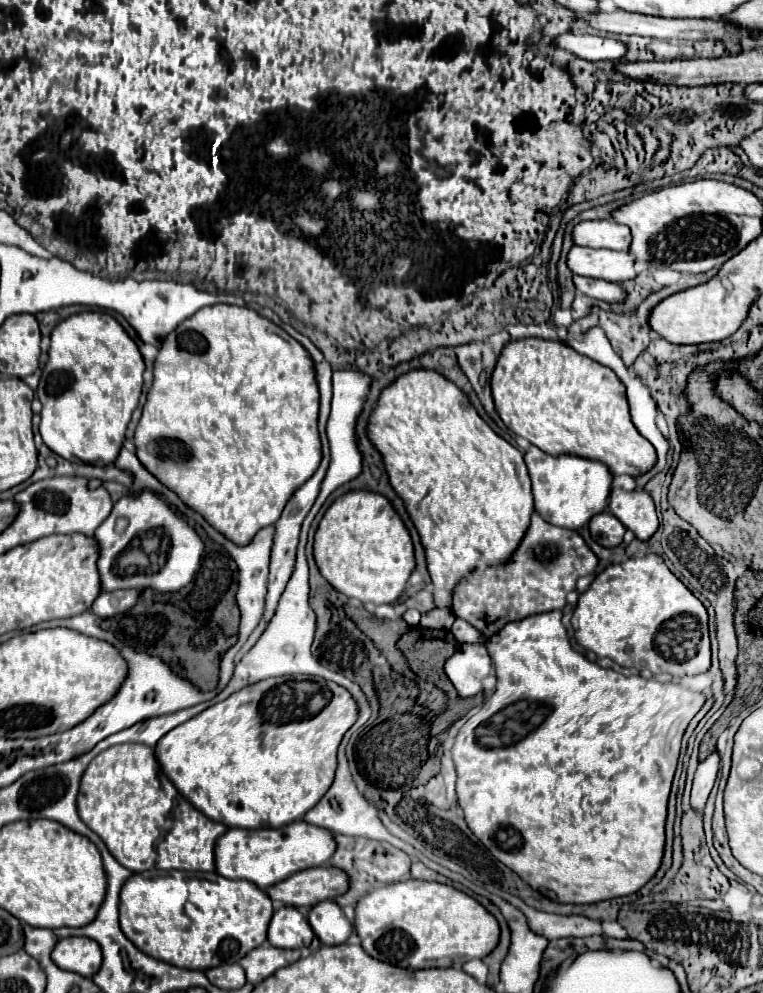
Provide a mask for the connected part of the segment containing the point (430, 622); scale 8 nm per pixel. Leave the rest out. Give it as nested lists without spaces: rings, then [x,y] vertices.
[[[435,608],[429,613],[425,613],[425,621],[420,621],[422,628],[449,630],[454,623],[455,616],[448,609]]]

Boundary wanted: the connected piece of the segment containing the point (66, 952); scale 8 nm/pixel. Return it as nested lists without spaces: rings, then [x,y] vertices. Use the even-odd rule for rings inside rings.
[[[72,936],[56,942],[56,948],[52,950],[52,960],[58,968],[82,976],[94,976],[102,964],[102,950],[90,938]]]

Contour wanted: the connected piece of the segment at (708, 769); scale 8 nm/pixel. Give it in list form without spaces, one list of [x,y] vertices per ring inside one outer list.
[[[718,752],[710,754],[704,762],[700,762],[696,774],[694,774],[694,784],[692,784],[692,794],[690,794],[690,806],[696,812],[704,810],[704,804],[710,796],[710,790],[714,786],[716,774],[718,774],[718,764],[720,764],[720,756]]]

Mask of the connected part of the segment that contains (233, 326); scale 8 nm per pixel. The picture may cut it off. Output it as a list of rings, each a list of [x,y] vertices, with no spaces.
[[[226,304],[206,306],[206,308],[198,310],[194,316],[190,316],[188,320],[184,320],[168,336],[162,338],[158,356],[154,360],[154,382],[152,382],[152,388],[148,392],[148,402],[144,404],[142,418],[140,418],[138,428],[134,432],[136,456],[140,456],[142,466],[148,472],[152,472],[152,476],[156,476],[166,488],[170,488],[174,494],[178,494],[180,500],[188,508],[196,510],[212,528],[216,528],[220,534],[224,534],[236,546],[244,546],[244,544],[248,544],[248,540],[252,540],[252,536],[260,528],[272,526],[280,518],[288,498],[296,492],[296,488],[300,488],[316,472],[316,468],[322,460],[318,424],[316,424],[318,400],[320,400],[320,394],[318,394],[318,384],[316,384],[312,360],[300,342],[296,342],[280,326],[258,316],[250,308],[226,306]]]

